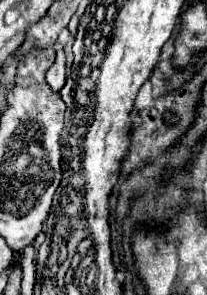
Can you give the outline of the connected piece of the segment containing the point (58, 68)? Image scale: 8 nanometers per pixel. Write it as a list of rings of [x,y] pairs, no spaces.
[[[60,42],[54,44],[54,50],[56,50],[56,62],[46,72],[46,82],[50,84],[50,88],[54,92],[60,92],[64,82],[66,82],[66,52],[64,52]]]

